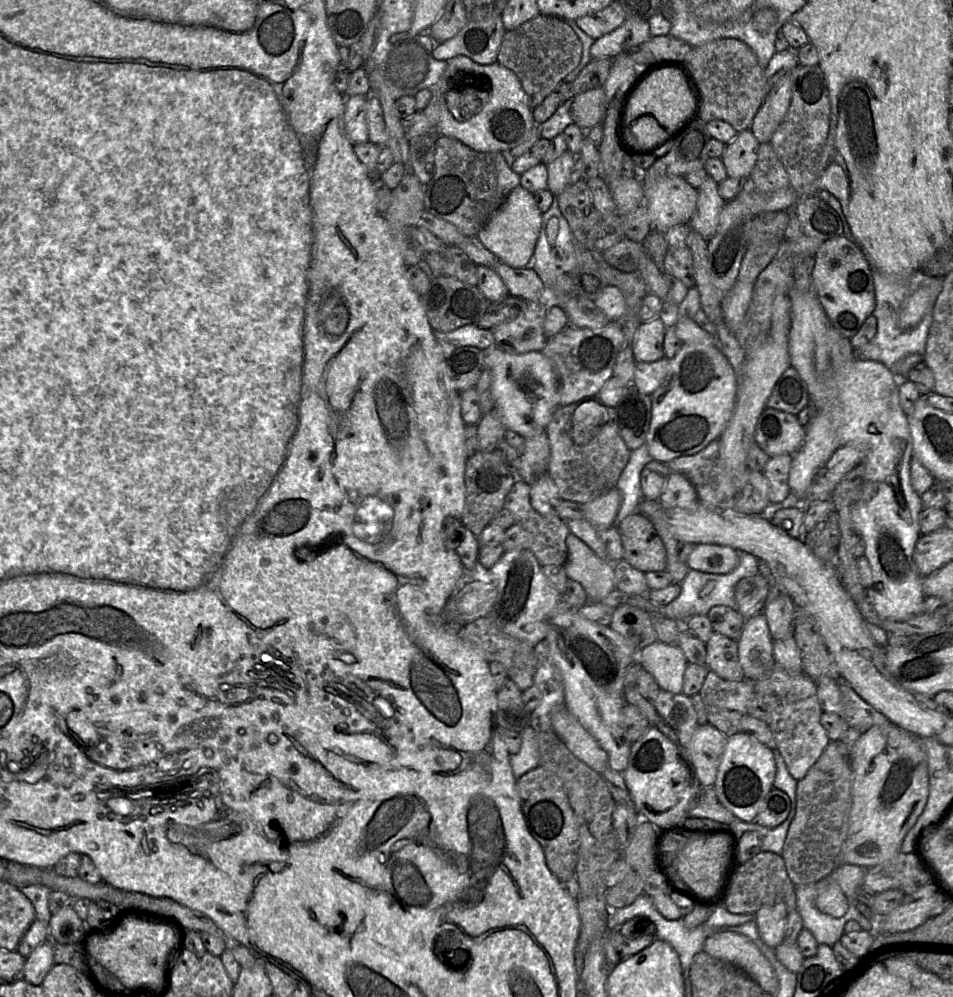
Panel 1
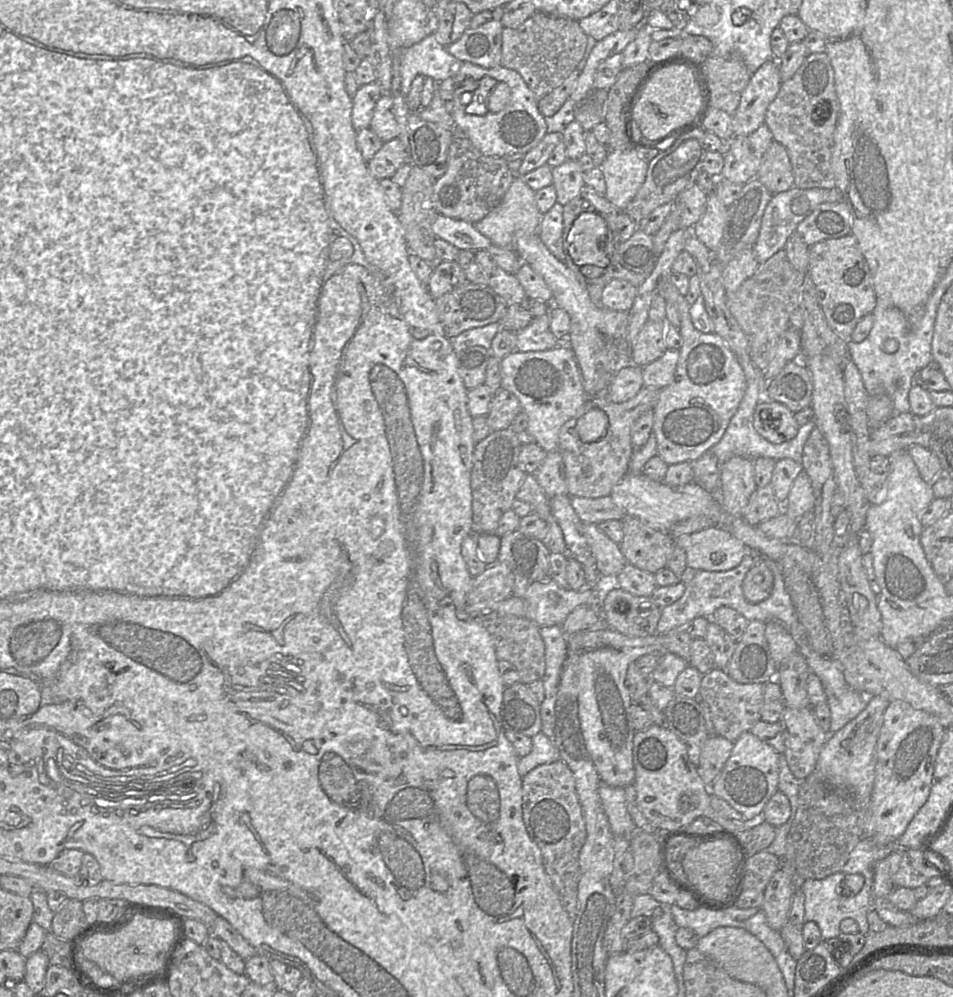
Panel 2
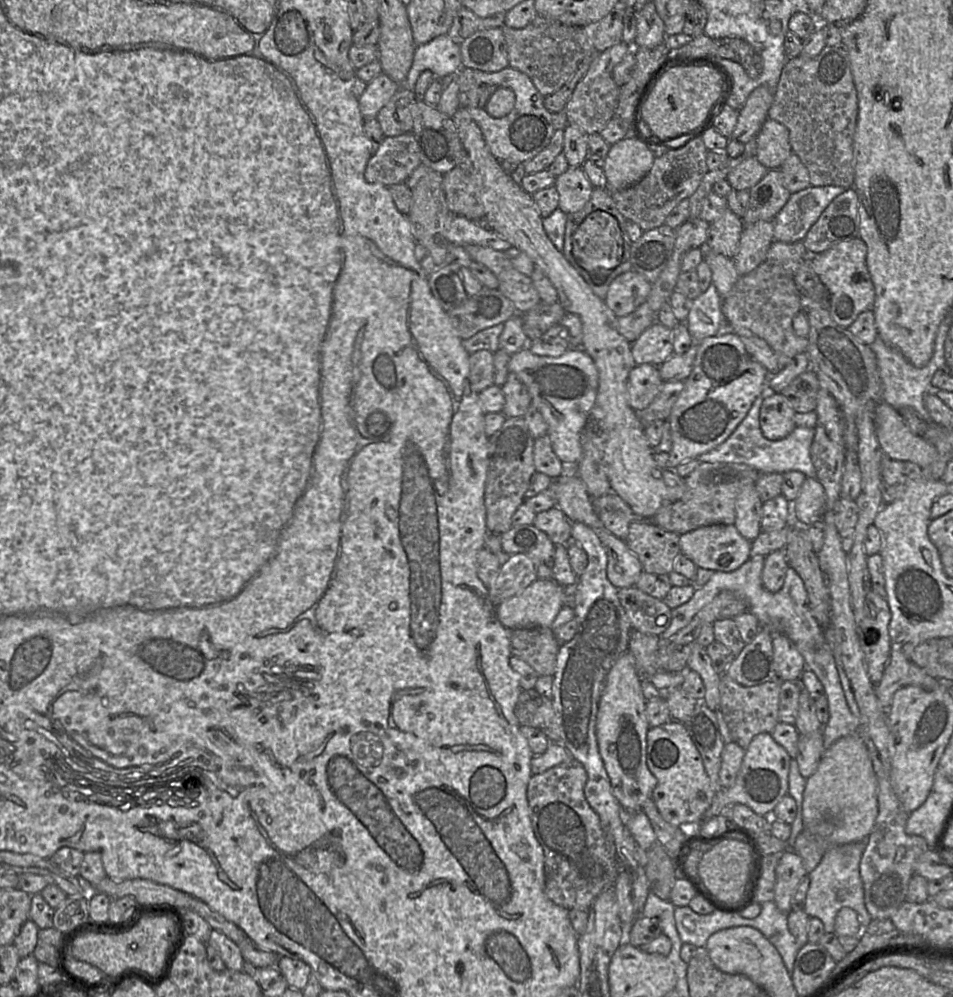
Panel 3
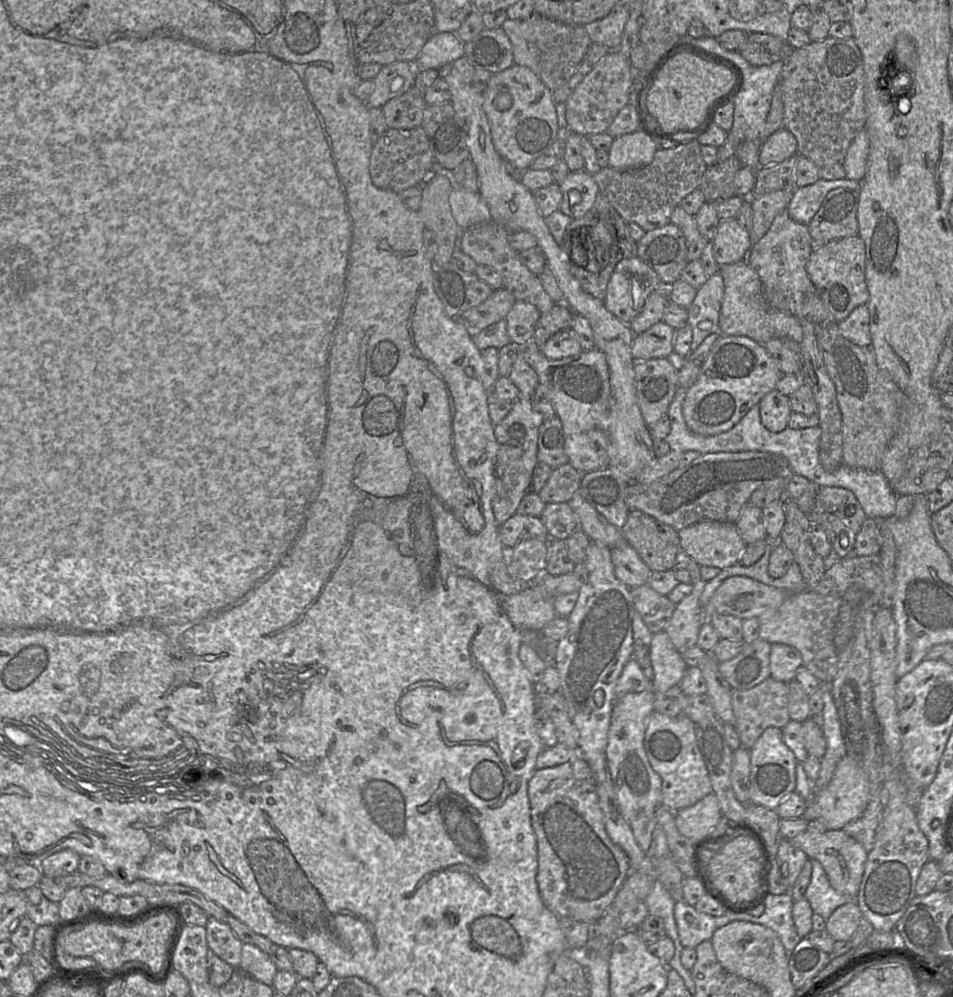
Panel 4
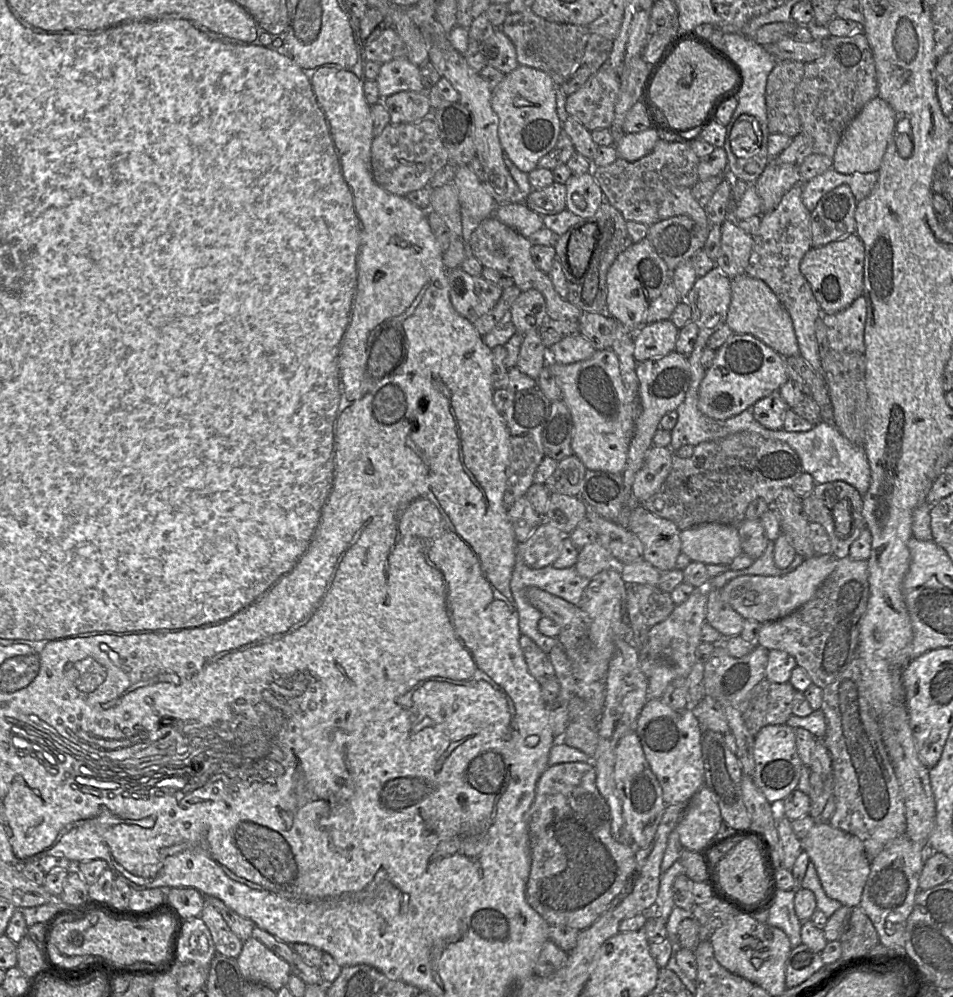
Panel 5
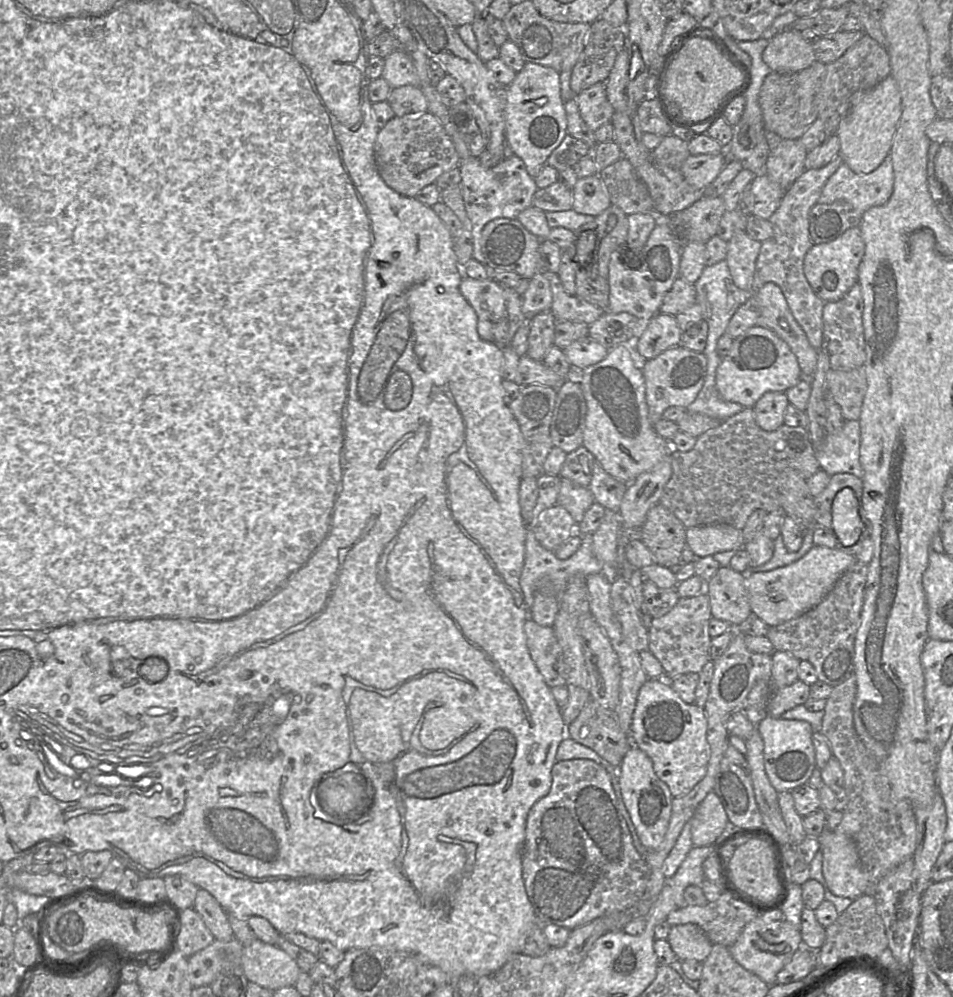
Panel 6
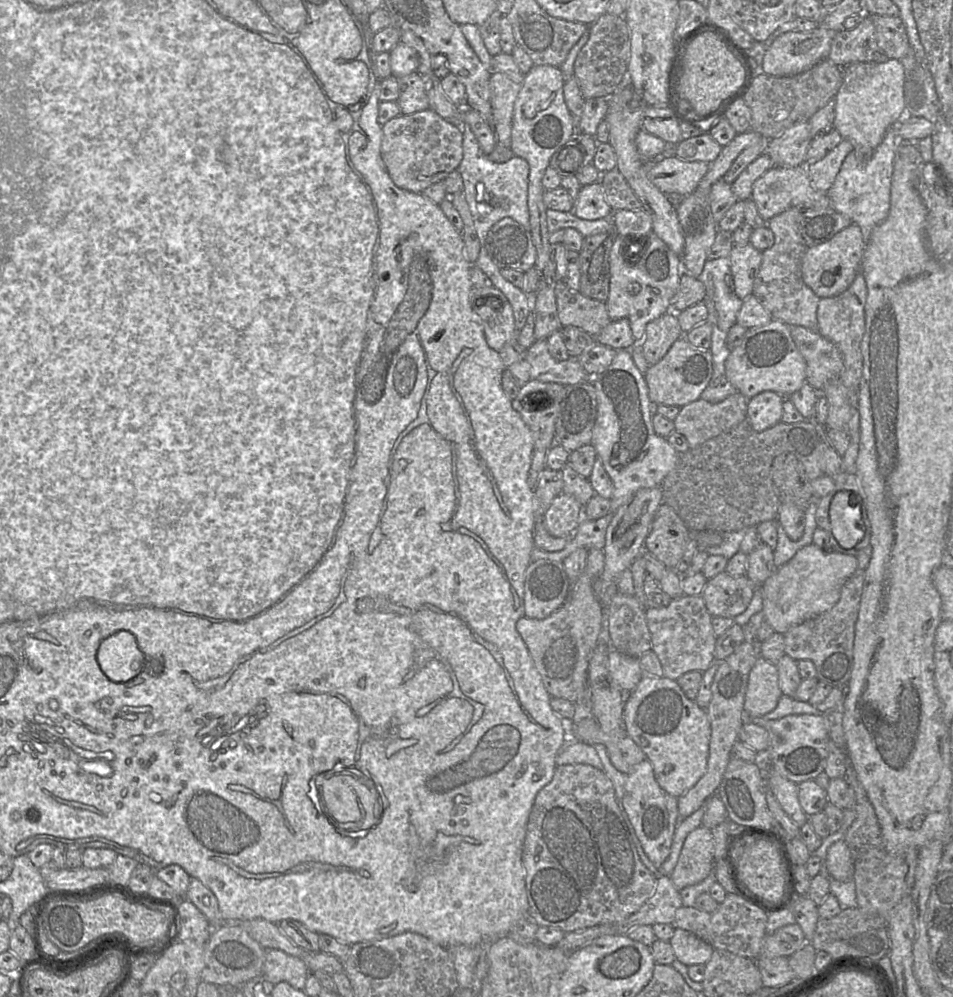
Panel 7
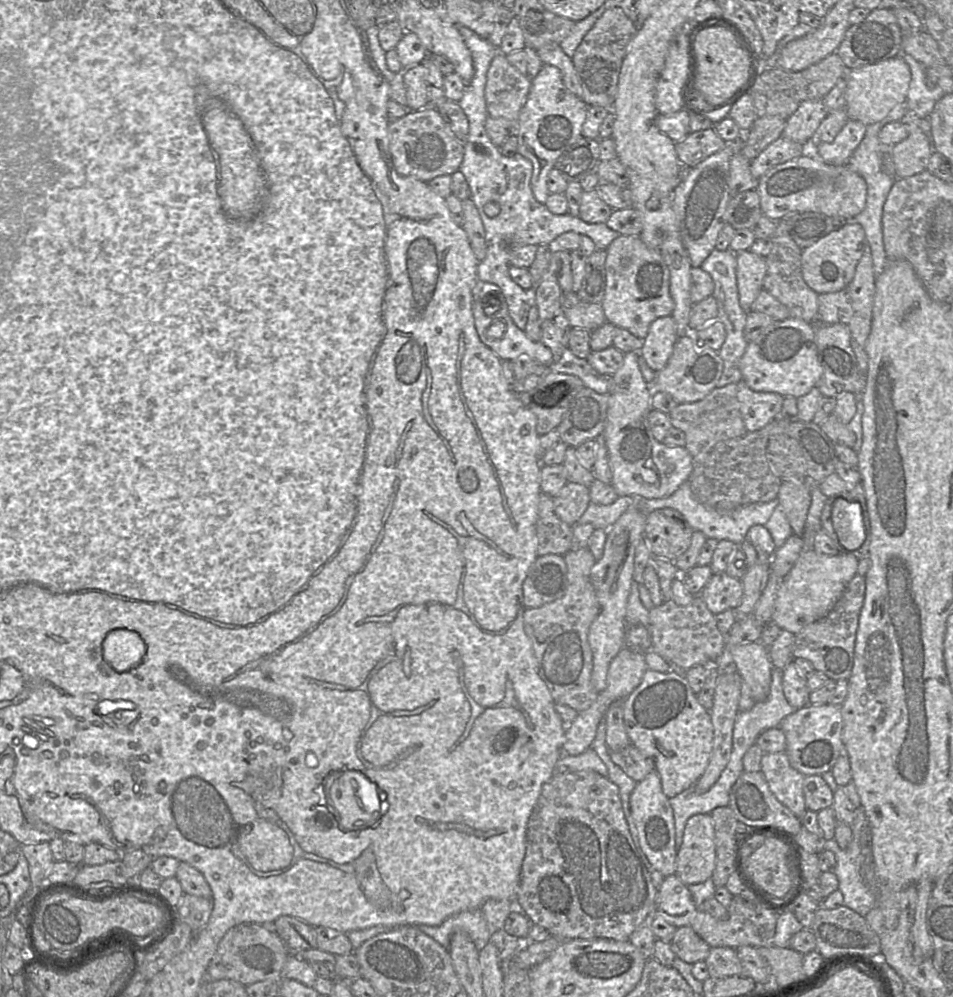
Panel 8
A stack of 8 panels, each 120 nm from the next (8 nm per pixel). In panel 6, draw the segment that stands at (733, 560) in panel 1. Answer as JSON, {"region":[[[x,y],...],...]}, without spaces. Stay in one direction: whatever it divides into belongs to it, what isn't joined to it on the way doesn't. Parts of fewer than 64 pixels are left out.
{"region":[[[711,524],[686,529],[686,546],[696,558],[739,550],[744,546],[742,530],[727,524]]]}

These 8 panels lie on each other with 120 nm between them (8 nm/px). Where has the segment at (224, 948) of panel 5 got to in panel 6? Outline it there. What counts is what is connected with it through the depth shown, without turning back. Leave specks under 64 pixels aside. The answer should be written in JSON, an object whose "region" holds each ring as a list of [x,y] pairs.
{"region":[[[198,889],[193,908],[202,917],[215,939],[229,941],[235,938],[229,923],[228,913],[208,890]]]}

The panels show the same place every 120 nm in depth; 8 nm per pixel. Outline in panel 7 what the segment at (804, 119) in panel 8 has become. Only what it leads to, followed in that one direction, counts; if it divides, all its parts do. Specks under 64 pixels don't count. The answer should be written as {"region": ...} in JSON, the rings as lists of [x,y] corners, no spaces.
{"region":[[[808,121],[797,123],[769,140],[766,152],[775,166],[798,167],[806,164],[806,153],[813,139]]]}

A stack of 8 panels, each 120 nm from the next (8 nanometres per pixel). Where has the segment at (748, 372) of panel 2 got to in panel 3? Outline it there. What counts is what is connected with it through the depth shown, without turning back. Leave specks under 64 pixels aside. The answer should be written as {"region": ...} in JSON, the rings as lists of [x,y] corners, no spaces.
{"region":[[[767,389],[760,394],[729,438],[713,450],[700,455],[698,461],[746,464],[760,473],[784,474],[795,470],[802,472],[806,477],[816,479],[817,473],[810,455],[810,447],[815,435],[814,428],[796,427],[786,438],[778,441],[769,440],[763,435],[759,422],[760,409],[765,397],[771,392]]]}

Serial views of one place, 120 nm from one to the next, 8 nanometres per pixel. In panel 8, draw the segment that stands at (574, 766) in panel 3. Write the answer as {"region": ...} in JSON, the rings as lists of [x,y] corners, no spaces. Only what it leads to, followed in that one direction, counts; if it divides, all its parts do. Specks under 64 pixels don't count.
{"region":[[[581,770],[554,774],[546,782],[529,817],[526,831],[526,852],[523,859],[520,882],[515,901],[522,913],[532,924],[546,929],[551,937],[559,940],[573,939],[611,939],[619,942],[629,941],[630,935],[640,926],[648,924],[649,913],[653,909],[657,888],[652,882],[645,865],[638,857],[628,825],[624,816],[619,789],[608,777],[593,770]]]}

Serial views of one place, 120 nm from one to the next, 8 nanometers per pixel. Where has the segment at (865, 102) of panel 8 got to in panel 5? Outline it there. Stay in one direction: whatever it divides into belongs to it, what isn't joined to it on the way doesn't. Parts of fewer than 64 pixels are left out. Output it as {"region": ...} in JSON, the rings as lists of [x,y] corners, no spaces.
{"region":[[[878,96],[868,101],[849,123],[837,146],[833,168],[843,174],[877,172],[895,125],[893,109]]]}

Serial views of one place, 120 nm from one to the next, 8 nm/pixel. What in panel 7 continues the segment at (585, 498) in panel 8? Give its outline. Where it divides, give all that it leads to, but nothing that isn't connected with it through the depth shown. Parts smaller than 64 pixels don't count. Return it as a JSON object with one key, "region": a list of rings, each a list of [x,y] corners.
{"region":[[[561,492],[543,514],[546,530],[557,538],[573,535],[583,518],[583,509],[573,496]]]}

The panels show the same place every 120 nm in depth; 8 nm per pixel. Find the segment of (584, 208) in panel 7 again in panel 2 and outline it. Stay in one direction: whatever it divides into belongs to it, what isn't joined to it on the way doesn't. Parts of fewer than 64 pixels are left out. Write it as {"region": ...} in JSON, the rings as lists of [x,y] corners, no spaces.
{"region":[[[569,159],[551,169],[557,201],[564,206],[574,199],[585,185],[584,173],[581,171],[577,161]]]}

